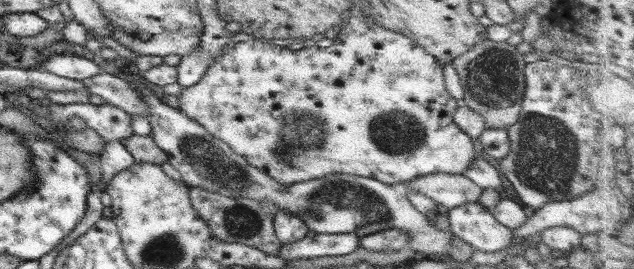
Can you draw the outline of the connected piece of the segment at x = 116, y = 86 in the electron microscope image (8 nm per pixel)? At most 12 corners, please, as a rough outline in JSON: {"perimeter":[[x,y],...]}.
{"perimeter":[[100,71],[81,82],[88,94],[148,119],[130,83]]}

